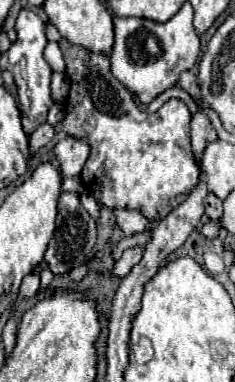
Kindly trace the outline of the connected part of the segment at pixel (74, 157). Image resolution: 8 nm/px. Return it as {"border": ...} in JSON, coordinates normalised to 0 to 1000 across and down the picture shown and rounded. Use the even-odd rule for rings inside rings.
{"border":[[[272,361],[230,382],[230,408],[272,461],[340,461],[357,424],[374,419],[383,382],[332,361]]]}

